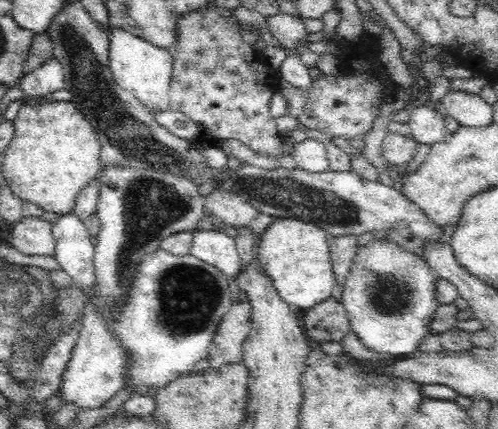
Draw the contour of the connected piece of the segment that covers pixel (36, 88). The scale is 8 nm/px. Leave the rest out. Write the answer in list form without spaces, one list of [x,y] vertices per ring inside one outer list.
[[[55,58],[49,59],[34,72],[24,75],[17,87],[23,90],[25,96],[31,96],[31,98],[44,98],[63,90],[63,67]]]

